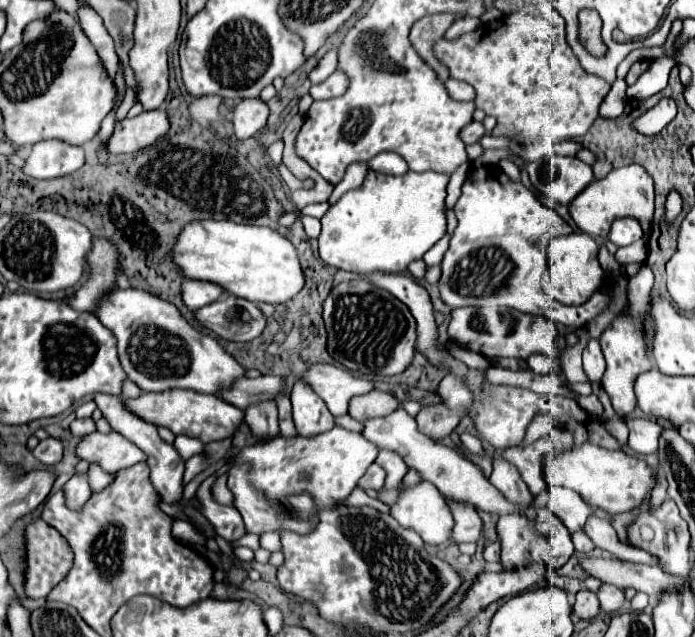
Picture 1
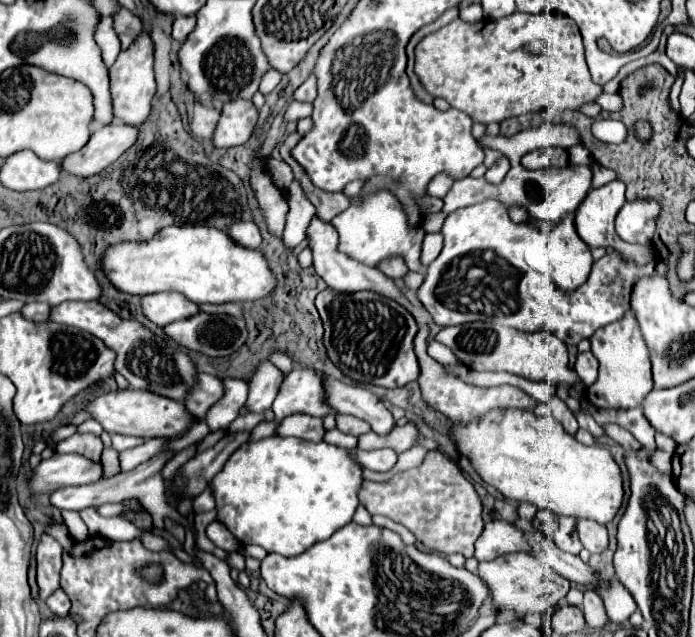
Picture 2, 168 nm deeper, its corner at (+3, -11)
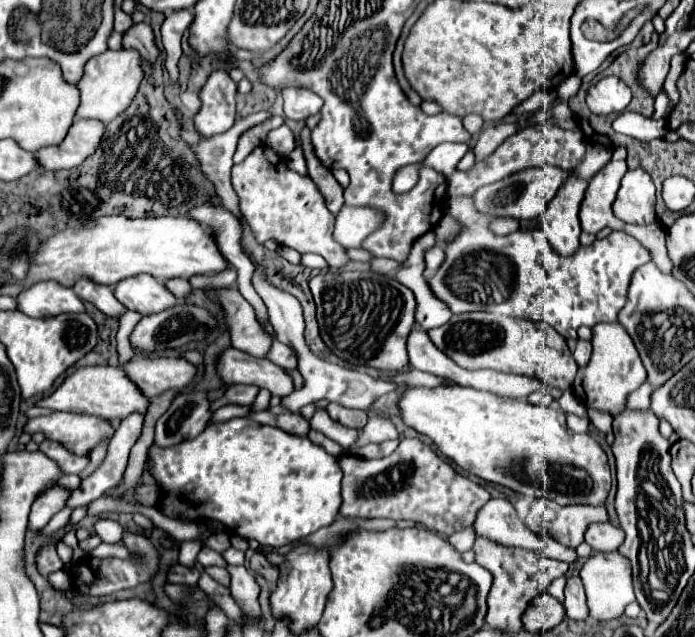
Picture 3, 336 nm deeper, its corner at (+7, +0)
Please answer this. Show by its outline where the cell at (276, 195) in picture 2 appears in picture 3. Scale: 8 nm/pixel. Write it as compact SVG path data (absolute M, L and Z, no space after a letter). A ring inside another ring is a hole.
M262 144L260 148L254 148L242 164L234 164L232 186L240 198L240 212L260 244L266 240L276 240L282 246L298 250L300 254L320 254L326 258L330 268L340 268L348 262L344 248L332 238L334 214L326 208L312 178L290 170L286 160L270 150L270 146Z

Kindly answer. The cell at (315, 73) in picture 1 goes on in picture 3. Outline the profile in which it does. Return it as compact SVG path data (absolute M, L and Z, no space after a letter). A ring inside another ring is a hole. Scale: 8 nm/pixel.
M284 88L284 114L292 120L306 120L312 114L318 114L322 100L306 88Z

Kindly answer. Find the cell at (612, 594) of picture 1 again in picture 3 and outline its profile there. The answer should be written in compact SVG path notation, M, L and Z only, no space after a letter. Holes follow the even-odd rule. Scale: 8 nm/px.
M580 576L568 578L564 594L566 594L566 600L562 604L564 604L566 616L570 620L586 620L588 618L588 606L586 606L586 594L584 594L584 586L582 586Z

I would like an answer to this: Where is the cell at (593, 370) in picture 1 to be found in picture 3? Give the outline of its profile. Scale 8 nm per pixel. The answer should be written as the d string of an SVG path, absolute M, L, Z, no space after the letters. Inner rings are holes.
M578 340L578 346L576 346L576 350L574 350L574 360L578 362L578 366L588 364L590 354L592 354L592 344L590 344L590 340Z

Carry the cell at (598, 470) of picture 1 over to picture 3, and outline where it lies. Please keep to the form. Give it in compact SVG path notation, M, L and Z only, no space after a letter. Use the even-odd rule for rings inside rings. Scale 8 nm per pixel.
M438 386L438 388L406 388L398 396L400 418L418 434L428 436L438 450L454 460L462 470L476 474L482 480L508 486L518 494L530 498L548 498L562 506L566 504L604 504L610 490L608 458L600 444L588 434L572 434L566 426L566 414L556 406L536 406L524 400L500 398L490 392L480 392L466 386Z

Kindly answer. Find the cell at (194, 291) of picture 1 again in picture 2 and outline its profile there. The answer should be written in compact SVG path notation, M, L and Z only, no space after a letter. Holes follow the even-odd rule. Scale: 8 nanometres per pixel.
M154 293L142 297L142 311L152 323L164 327L178 319L198 315L200 305L184 299L184 295L180 293Z

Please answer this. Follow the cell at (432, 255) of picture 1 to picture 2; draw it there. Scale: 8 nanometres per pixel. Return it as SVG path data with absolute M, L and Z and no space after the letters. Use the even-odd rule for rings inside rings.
M428 233L428 235L424 237L424 243L422 243L422 257L420 257L424 269L440 255L440 251L442 251L442 241L444 241L442 233Z

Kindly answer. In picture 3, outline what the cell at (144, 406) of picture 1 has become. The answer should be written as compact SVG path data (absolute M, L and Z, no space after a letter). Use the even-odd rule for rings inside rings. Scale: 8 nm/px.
M82 366L74 370L50 396L36 402L36 406L44 406L50 410L62 410L62 412L74 412L74 414L94 414L106 420L124 420L132 412L146 414L148 398L136 388L132 380L126 378L122 368L114 366Z

